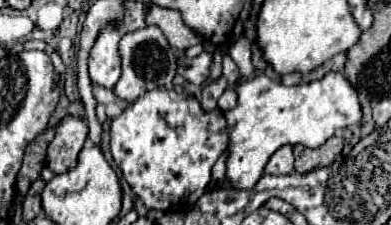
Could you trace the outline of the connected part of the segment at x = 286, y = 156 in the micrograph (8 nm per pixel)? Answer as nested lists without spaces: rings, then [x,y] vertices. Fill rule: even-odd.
[[[282,146],[278,148],[272,158],[268,160],[266,174],[292,174],[294,172],[294,156],[292,156],[292,146]]]

